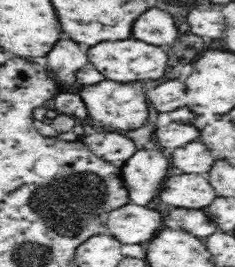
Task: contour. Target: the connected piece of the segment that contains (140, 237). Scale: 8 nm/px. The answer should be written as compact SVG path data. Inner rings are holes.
M129 203L111 211L106 225L109 234L122 244L145 243L161 229L163 219L157 211Z

